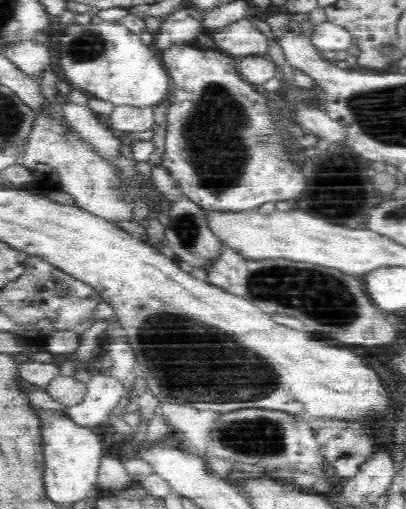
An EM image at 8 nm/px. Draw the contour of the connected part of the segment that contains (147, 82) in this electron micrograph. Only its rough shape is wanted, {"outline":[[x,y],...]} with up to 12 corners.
{"outline":[[118,21],[70,23],[58,39],[74,89],[154,106],[169,74]]}

